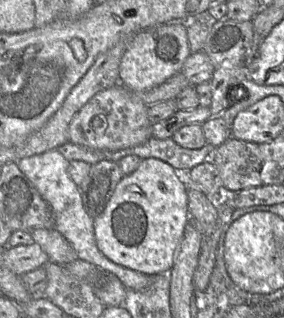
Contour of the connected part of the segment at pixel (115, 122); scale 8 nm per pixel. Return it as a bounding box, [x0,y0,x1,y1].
[68,84,152,151]

